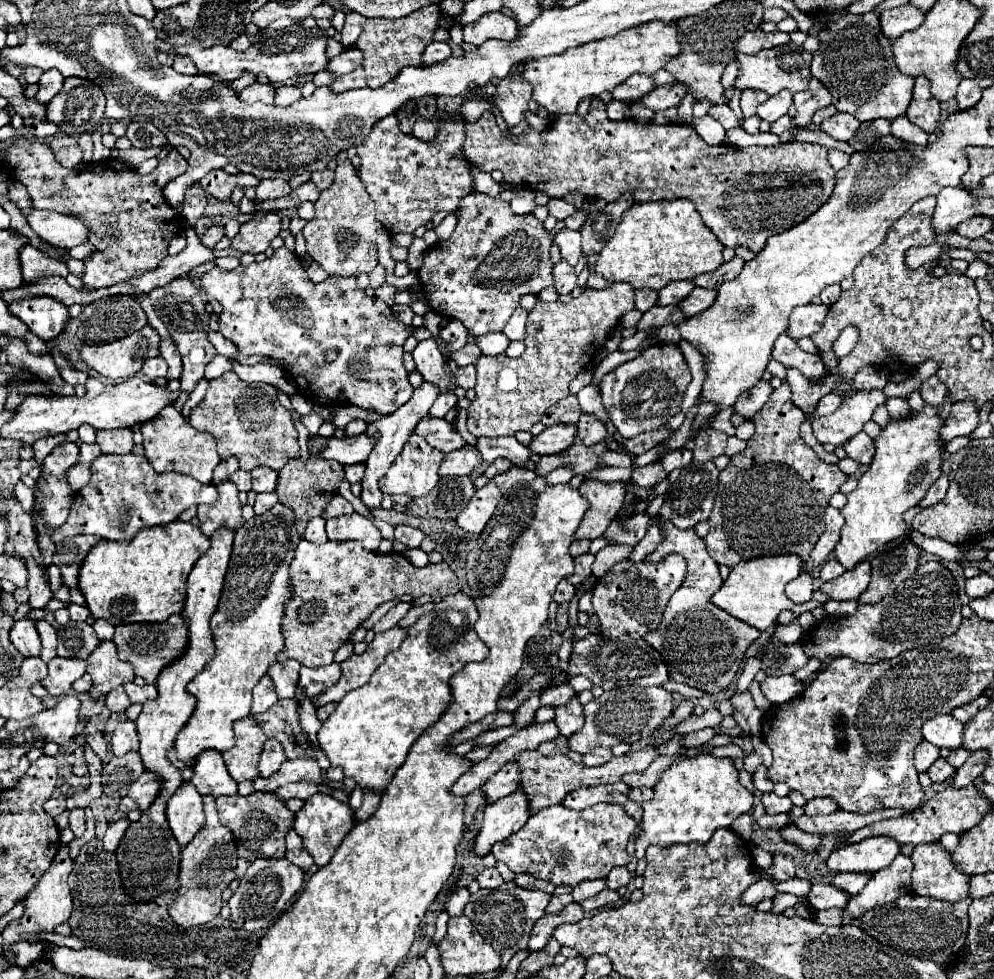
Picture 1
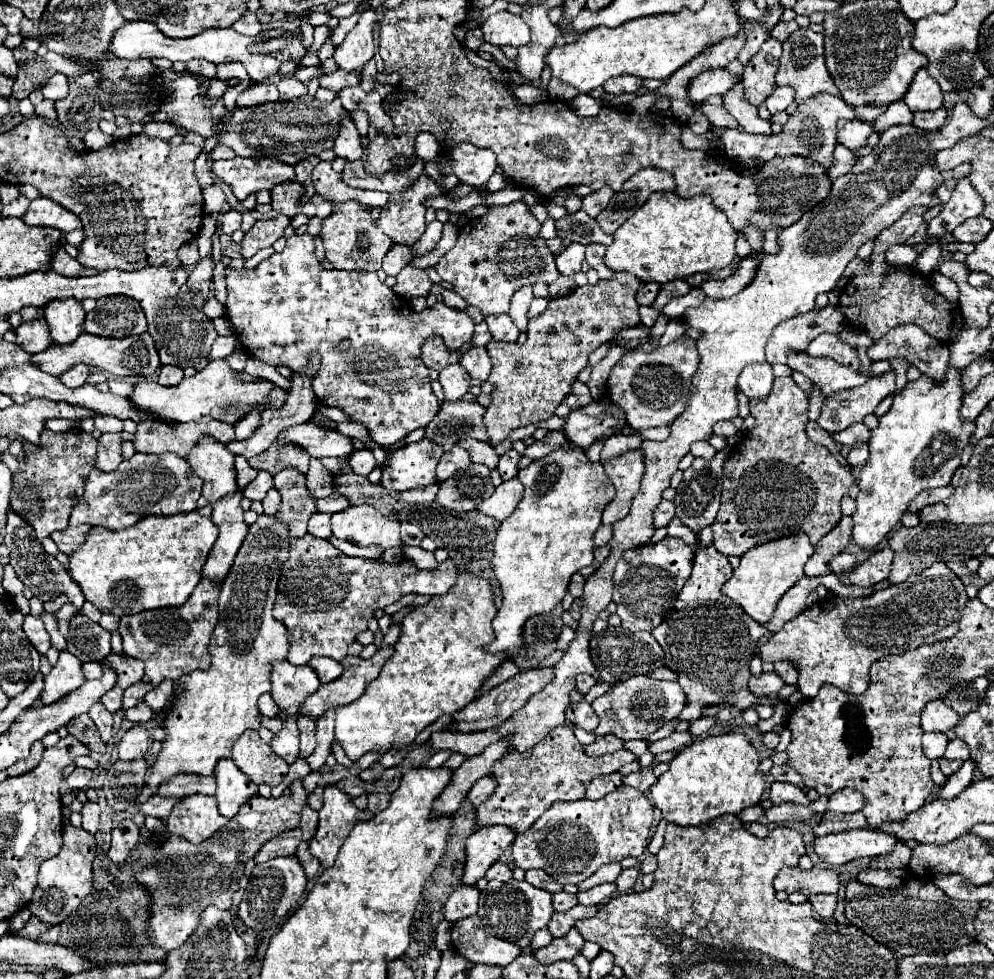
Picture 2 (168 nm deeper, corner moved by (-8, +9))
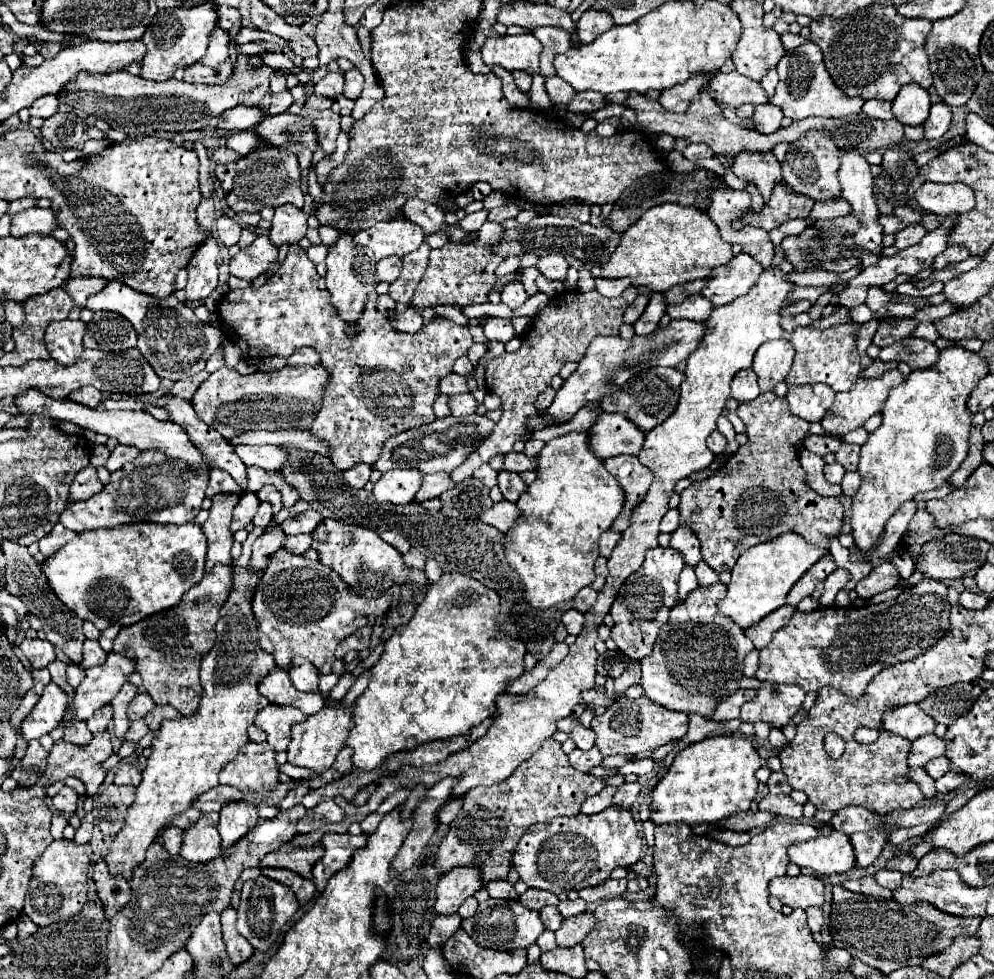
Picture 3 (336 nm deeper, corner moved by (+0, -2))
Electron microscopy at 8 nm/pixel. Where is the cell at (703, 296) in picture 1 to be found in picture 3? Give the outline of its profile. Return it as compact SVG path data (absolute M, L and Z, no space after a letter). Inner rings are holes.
M748 254L734 256L726 266L714 268L702 296L712 300L714 306L728 304L750 292L756 278L764 268Z

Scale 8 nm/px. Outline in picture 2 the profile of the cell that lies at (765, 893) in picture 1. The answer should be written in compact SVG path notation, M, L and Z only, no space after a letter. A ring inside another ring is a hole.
M784 867L774 879L774 887L778 891L786 893L798 891L804 893L806 897L816 893L836 893L838 885L840 885L838 873L822 867L812 867L808 871L802 871L800 867Z

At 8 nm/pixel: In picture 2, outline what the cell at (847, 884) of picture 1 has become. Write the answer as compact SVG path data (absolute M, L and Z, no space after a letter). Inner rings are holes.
M896 845L892 853L888 855L880 855L876 859L872 859L870 867L882 867L882 869L896 869L896 867L906 867L910 863L910 855L912 855L912 849L908 845Z

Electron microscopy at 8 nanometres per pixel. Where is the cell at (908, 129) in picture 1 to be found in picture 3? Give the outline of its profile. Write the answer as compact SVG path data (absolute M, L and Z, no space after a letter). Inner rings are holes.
M944 102L932 104L930 116L928 116L926 124L922 126L924 128L924 138L926 140L940 140L946 134L948 126L950 126L950 120L952 120L950 108Z

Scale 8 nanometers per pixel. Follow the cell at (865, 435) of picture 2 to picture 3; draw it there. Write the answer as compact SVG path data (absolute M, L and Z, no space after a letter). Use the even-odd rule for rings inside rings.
M808 434L804 448L808 448L810 452L818 454L818 456L826 456L826 454L836 454L842 446L840 438L832 438L832 436L816 436L816 434Z

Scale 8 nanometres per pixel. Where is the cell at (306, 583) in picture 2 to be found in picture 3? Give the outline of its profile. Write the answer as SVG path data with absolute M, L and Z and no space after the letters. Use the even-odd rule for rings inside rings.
M280 548L264 570L252 602L260 630L260 648L274 654L278 668L288 670L292 658L302 656L322 674L330 674L336 660L336 646L384 614L392 606L392 600L392 590L378 598L368 598L344 584L332 568L320 564L318 560L308 560Z

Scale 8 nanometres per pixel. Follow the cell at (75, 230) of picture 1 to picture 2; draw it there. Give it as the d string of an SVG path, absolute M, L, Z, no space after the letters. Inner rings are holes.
M46 197L34 199L22 219L26 225L54 227L54 229L60 229L62 233L82 229L80 219L74 213L70 213L68 209L64 209L62 205L58 205L52 199L46 199Z

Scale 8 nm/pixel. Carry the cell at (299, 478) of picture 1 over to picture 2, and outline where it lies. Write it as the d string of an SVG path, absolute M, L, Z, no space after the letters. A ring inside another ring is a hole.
M286 469L274 475L274 487L282 495L280 509L274 517L286 523L290 537L304 537L316 503L316 499L310 497L306 489L304 475L296 473L296 469Z

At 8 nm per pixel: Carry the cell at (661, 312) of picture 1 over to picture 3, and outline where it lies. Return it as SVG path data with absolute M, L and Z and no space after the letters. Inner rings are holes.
M692 294L688 296L682 304L678 306L668 306L666 314L670 318L688 318L688 320L706 320L712 312L712 304L702 296L702 294Z

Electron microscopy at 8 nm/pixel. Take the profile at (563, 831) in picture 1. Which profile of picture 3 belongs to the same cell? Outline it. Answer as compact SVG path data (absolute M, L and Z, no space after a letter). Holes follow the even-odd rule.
M610 806L598 814L560 816L548 824L534 824L516 846L512 868L530 888L554 894L602 884L618 866L632 866L642 854L642 834L630 808Z

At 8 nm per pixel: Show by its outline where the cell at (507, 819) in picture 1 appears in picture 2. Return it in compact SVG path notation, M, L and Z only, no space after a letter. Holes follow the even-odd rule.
M476 829L466 841L466 865L460 885L476 885L514 841L512 829Z

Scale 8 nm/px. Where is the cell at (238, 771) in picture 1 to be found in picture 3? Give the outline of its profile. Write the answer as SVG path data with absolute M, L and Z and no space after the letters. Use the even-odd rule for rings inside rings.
M248 742L240 748L238 756L222 768L220 784L244 788L244 792L258 792L260 788L276 788L276 784L280 784L278 774L272 748L266 742Z

